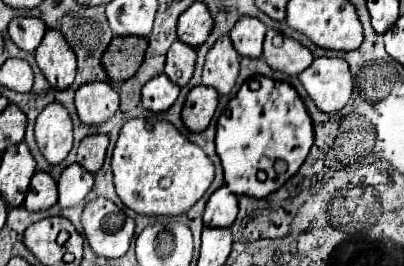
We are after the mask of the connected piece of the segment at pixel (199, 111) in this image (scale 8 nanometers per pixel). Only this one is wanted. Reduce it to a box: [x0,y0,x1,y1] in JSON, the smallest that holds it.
[182,87,218,133]

